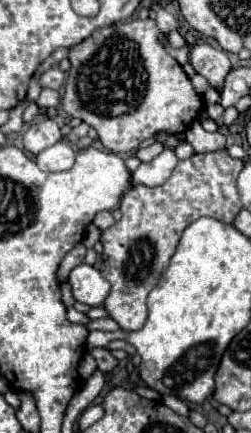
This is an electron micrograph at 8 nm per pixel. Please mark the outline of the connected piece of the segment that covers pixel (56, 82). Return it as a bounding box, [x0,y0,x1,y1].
[38,68,64,90]

